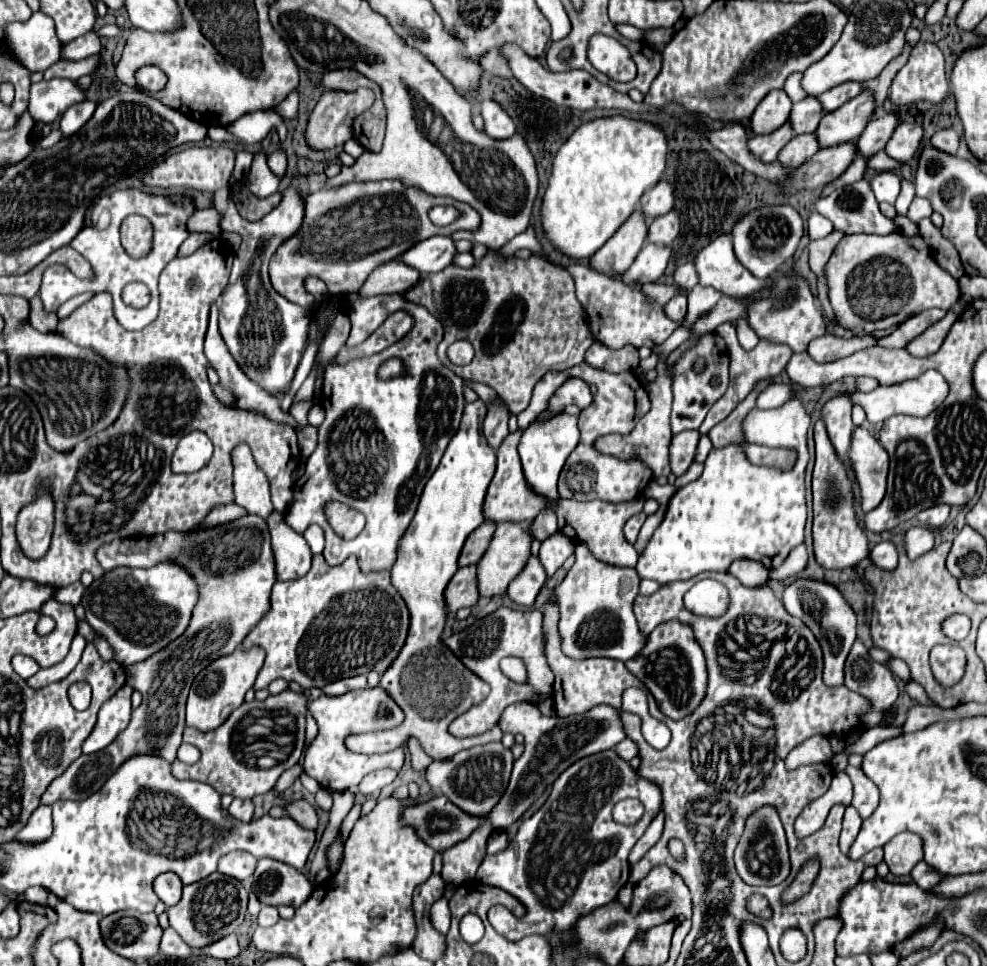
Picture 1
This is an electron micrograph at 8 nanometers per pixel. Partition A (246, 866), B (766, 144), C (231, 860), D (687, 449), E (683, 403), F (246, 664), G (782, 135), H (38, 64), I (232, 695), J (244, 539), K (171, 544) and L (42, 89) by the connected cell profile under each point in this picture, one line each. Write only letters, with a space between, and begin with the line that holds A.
A C
B G
D
E
F I
H
J K
L

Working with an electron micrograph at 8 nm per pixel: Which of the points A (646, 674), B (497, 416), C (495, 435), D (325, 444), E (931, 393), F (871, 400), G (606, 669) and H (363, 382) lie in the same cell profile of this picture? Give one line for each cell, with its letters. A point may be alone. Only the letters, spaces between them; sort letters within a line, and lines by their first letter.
A
B C
D H
E F
G

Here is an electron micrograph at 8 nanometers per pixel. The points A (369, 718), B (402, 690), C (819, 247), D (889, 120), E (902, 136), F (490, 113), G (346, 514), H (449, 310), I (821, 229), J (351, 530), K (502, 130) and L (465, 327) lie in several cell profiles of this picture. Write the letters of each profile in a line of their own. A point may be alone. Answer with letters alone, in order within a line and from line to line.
A
B
C
D
E
F K
G J
H L
I

